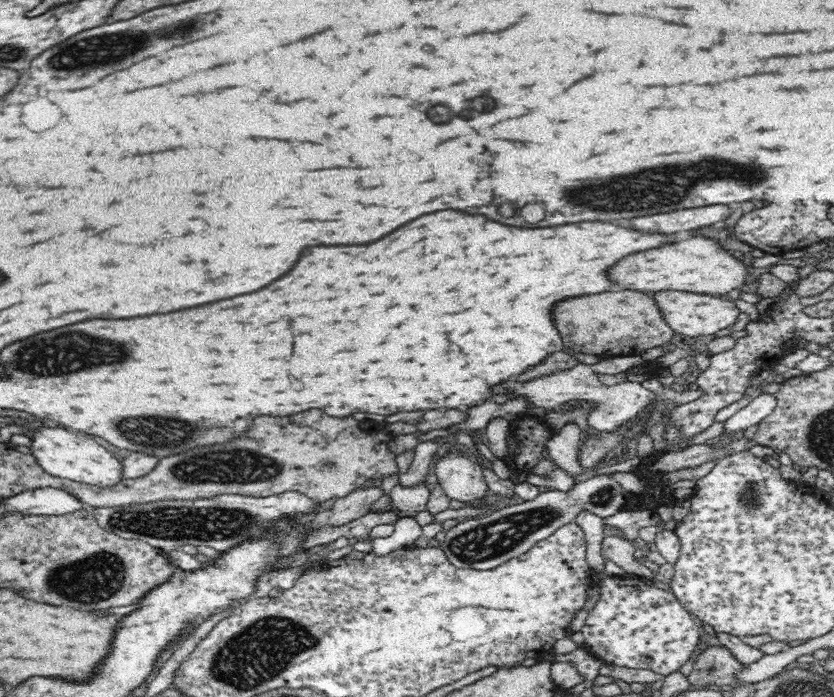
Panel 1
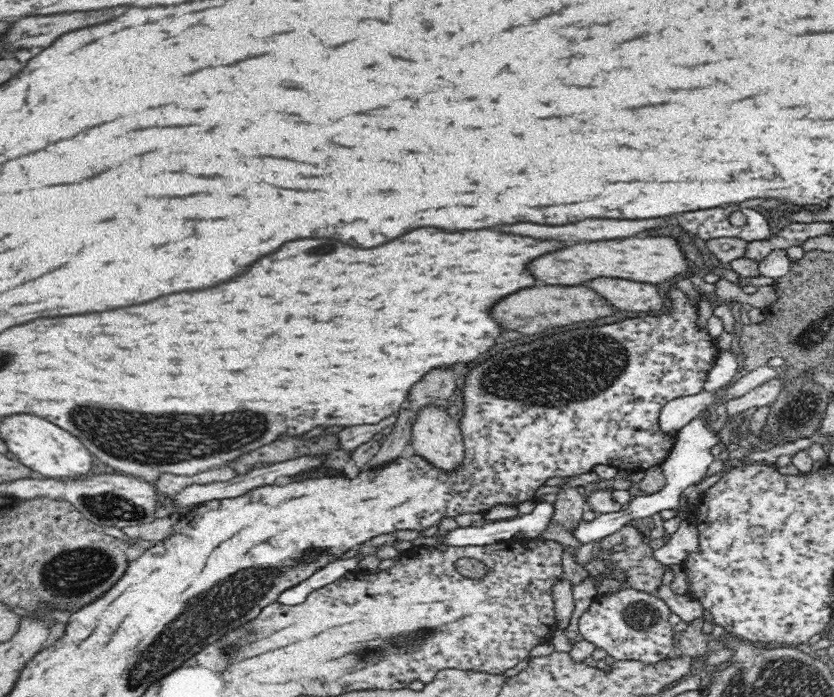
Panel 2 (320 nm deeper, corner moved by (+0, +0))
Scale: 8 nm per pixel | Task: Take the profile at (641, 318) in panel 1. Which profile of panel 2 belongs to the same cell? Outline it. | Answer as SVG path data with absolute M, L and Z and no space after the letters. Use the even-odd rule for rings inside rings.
M582 284L580 286L530 286L524 290L518 290L516 294L498 300L494 308L490 310L490 316L494 322L498 322L506 330L541 335L541 332L548 328L596 320L596 318L612 316L614 312L616 308L594 290Z

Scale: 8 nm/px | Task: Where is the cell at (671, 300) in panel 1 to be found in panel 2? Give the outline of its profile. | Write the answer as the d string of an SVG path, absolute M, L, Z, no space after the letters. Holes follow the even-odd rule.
M608 277L596 278L583 284L598 293L616 310L632 310L648 314L664 310L664 298L654 284Z

